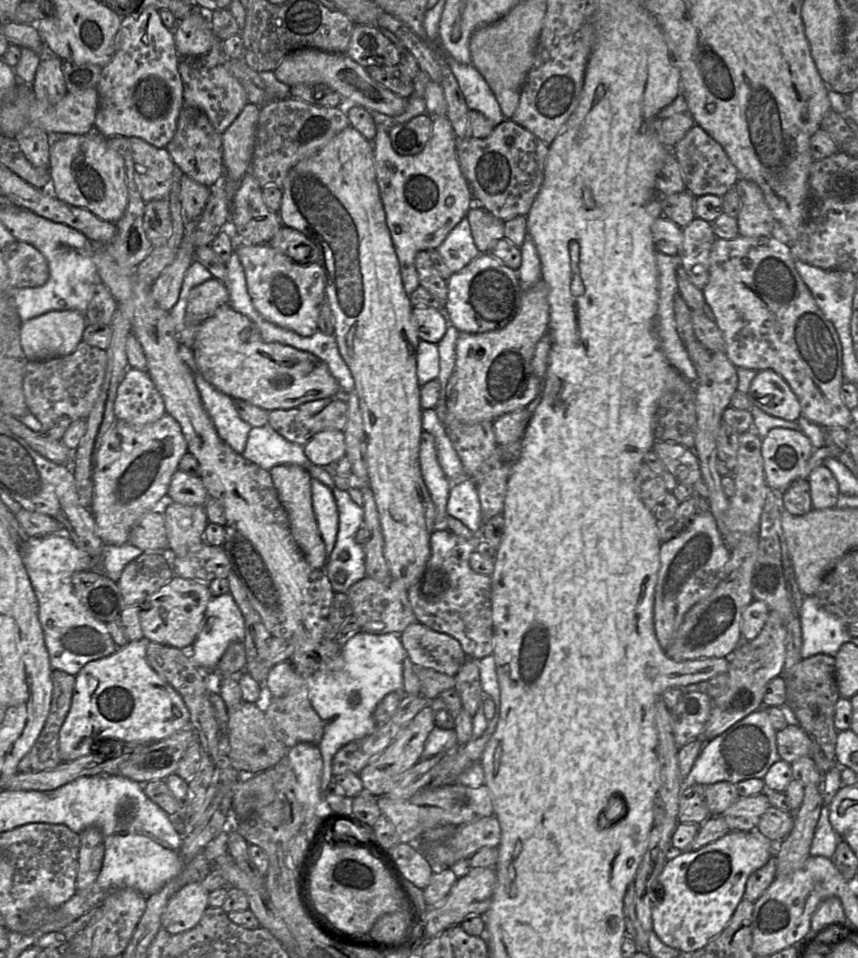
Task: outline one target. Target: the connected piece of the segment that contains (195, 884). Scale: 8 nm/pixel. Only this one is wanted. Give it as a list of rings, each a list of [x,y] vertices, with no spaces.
[[[193,881],[183,886],[169,900],[161,916],[162,928],[167,930],[171,935],[176,935],[195,927],[202,918],[205,910],[209,907],[208,897],[209,892],[203,888],[201,881]]]

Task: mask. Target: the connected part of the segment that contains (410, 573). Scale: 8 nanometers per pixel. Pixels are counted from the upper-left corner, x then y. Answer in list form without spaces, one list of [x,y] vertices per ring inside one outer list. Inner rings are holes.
[[[351,126],[346,127],[317,153],[303,159],[293,166],[287,173],[281,185],[281,192],[282,199],[278,215],[282,224],[285,227],[289,227],[303,233],[317,245],[320,252],[318,263],[322,264],[326,271],[327,282],[325,286],[325,300],[330,306],[333,317],[333,335],[335,336],[339,352],[352,374],[354,380],[354,391],[359,400],[363,428],[366,435],[366,464],[369,485],[372,489],[379,513],[384,537],[384,557],[387,561],[391,577],[401,581],[404,587],[408,589],[422,573],[430,557],[430,537],[432,532],[435,530],[436,508],[424,483],[419,463],[420,438],[423,429],[422,409],[420,406],[421,387],[417,378],[416,356],[420,338],[417,335],[416,328],[412,320],[413,305],[409,299],[409,295],[406,294],[404,290],[400,276],[399,262],[386,224],[385,212],[376,181],[372,141],[365,139]]]

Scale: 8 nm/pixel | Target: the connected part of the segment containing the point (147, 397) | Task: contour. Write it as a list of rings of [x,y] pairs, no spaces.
[[[127,368],[118,386],[114,402],[117,420],[133,426],[144,426],[165,414],[164,401],[147,371]]]

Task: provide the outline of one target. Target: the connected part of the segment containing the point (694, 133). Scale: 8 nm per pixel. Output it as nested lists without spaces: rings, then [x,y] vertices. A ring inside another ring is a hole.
[[[696,123],[675,144],[673,153],[680,165],[686,189],[694,197],[706,194],[722,197],[740,178],[723,147]]]

